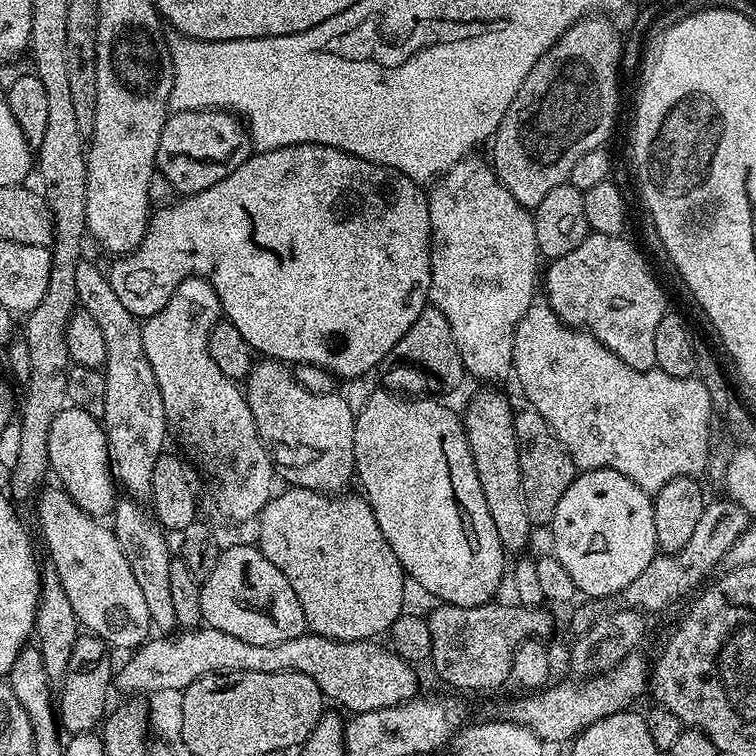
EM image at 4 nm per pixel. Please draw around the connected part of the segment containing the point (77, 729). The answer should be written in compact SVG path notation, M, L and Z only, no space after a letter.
M77 635L76 645L70 654L70 666L62 681L63 688L58 692L58 724L65 733L68 731L68 734L77 736L83 732L96 732L103 725L109 711L108 688L110 690L113 687L114 677L114 664L112 666L108 652L109 645L100 637Z

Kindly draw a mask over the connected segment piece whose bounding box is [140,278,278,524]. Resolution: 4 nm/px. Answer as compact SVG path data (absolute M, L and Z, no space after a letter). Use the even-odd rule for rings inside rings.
M193 278L177 284L168 297L168 305L158 314L147 317L140 333L146 358L154 370L154 378L162 394L168 427L171 435L176 435L176 440L180 443L179 451L193 465L196 463L201 474L208 479L208 500L212 503L217 518L228 524L244 524L247 520L255 521L267 506L274 495L272 483L277 483L278 477L272 458L260 440L254 414L250 414L250 406L241 385L226 378L226 374L214 366L214 358L210 358L208 353L208 339L214 326L221 323L221 320L220 299L216 291L207 280Z

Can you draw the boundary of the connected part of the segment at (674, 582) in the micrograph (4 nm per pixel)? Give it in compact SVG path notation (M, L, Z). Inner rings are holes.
M721 498L717 504L709 503L702 518L698 518L698 526L694 526L690 542L686 542L680 552L656 555L650 566L646 566L646 570L642 570L642 574L638 574L638 578L634 578L634 582L630 582L630 586L626 586L626 590L620 593L619 603L625 608L651 614L650 612L660 612L663 608L670 607L679 596L684 596L687 592L695 593L709 579L707 576L711 574L712 567L727 557L734 542L747 530L749 523L746 510L731 500Z

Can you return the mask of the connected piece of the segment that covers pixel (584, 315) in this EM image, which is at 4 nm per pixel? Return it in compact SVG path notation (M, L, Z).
M590 234L573 252L547 265L548 273L545 276L543 273L542 276L542 292L548 295L545 296L546 302L561 322L590 333L618 359L626 362L626 366L646 372L649 368L656 367L654 334L666 313L664 292L660 289L651 266L644 261L643 254L624 239L623 235Z

